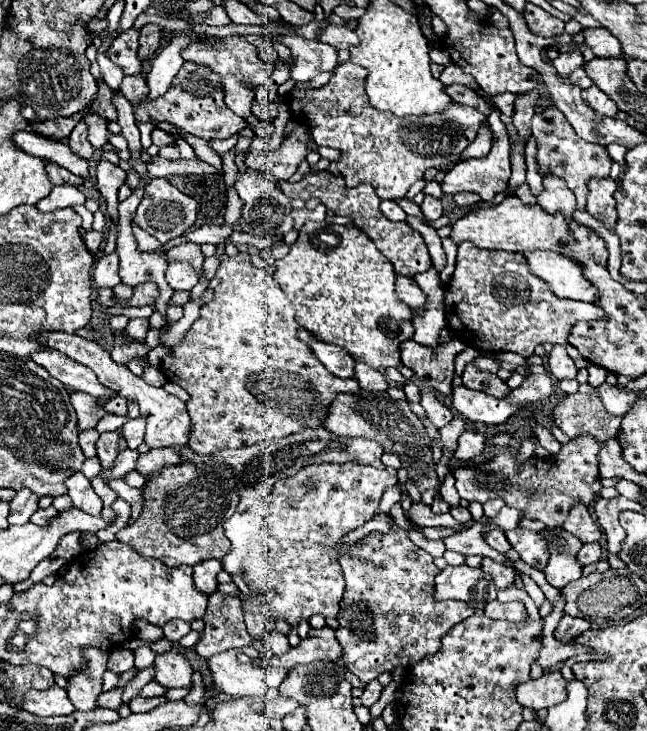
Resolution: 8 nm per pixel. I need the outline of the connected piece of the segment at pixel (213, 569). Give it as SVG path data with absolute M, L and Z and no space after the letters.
M204 560L202 564L194 566L194 584L196 590L200 590L202 594L210 596L216 592L216 574L222 570L220 560Z

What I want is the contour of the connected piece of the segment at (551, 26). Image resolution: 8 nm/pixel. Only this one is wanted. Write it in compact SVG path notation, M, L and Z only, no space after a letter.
M526 2L524 16L526 16L526 22L530 24L530 28L534 28L534 34L538 34L538 36L554 38L564 32L564 22L560 18L554 18L552 14L548 14L546 10L542 10L540 6L536 6L532 2Z

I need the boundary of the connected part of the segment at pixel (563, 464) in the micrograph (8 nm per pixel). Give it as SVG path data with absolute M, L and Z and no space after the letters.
M592 434L576 436L562 444L560 452L550 458L540 458L532 454L528 460L518 462L518 450L502 450L494 458L482 464L468 464L454 468L456 490L460 498L470 502L488 502L494 498L502 498L506 506L516 508L522 516L540 520L550 528L558 528L568 518L568 512L574 504L590 506L594 502L592 482L600 478L598 474L598 454L604 448L604 442L594 438Z

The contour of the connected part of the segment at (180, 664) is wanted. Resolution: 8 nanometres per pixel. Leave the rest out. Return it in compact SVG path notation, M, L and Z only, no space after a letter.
M164 652L156 656L156 680L164 688L188 688L192 684L194 669L178 652Z

